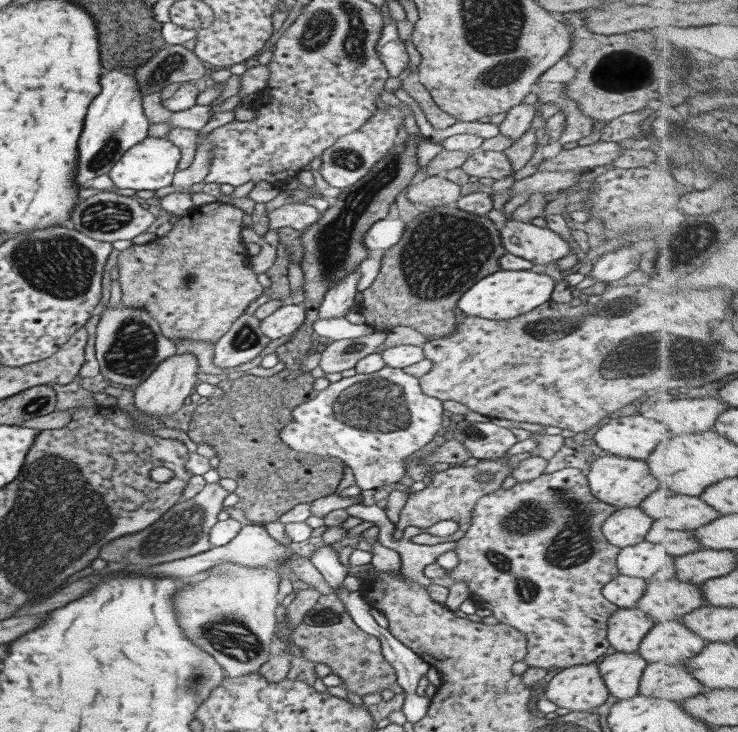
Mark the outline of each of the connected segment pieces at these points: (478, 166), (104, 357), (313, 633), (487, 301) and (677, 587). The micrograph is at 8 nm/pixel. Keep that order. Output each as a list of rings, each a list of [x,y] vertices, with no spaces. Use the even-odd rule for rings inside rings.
[[[474,150],[460,167],[467,175],[480,178],[503,179],[511,175],[509,158],[501,152]]]
[[[119,300],[119,304],[115,308],[111,308],[108,304],[109,302],[107,302],[104,310],[99,315],[99,322],[95,326],[94,355],[98,362],[99,372],[111,382],[123,385],[136,384],[137,386],[157,368],[157,364],[161,360],[165,360],[165,358],[175,354],[175,344],[169,338],[163,336],[155,320],[152,320],[140,308],[127,308],[127,306],[123,306],[121,300]]]
[[[347,611],[339,616],[339,622],[329,626],[309,627],[299,624],[291,630],[290,638],[301,649],[302,658],[311,660],[314,664],[327,665],[330,672],[342,680],[341,686],[345,690],[354,692],[361,698],[363,694],[379,693],[385,688],[391,689],[395,694],[402,692],[394,668],[381,657],[378,638],[359,630]]]
[[[499,269],[485,278],[475,282],[465,294],[462,294],[456,306],[469,317],[483,318],[485,320],[509,320],[521,314],[526,314],[551,298],[555,282],[545,273],[527,270]]]
[[[646,580],[636,608],[656,621],[682,620],[693,609],[706,607],[703,585],[683,580]]]

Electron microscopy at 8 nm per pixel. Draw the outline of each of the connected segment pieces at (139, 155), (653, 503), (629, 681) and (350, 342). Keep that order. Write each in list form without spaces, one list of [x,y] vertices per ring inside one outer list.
[[[147,135],[143,140],[127,149],[113,164],[107,175],[117,189],[156,191],[172,184],[179,158],[179,149],[167,137],[156,138]]]
[[[661,491],[650,493],[639,504],[639,509],[655,520],[671,520],[671,528],[675,530],[693,530],[701,529],[701,526],[717,521],[722,514],[709,506],[701,498],[693,496],[661,496]]]
[[[615,652],[598,661],[597,669],[608,694],[621,700],[637,695],[639,679],[647,665],[637,653]]]
[[[374,331],[368,335],[357,338],[340,339],[331,341],[320,352],[319,368],[324,374],[343,372],[353,368],[355,363],[363,356],[373,353],[373,350],[382,344],[386,335]]]

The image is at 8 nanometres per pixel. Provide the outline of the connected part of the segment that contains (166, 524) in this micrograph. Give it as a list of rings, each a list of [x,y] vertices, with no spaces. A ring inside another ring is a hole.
[[[204,483],[203,488],[193,498],[175,503],[148,528],[135,534],[126,534],[125,537],[108,543],[99,552],[99,556],[113,565],[147,568],[202,554],[212,548],[208,542],[208,533],[218,522],[217,515],[222,510],[221,504],[227,494],[227,490],[221,488],[218,483]]]

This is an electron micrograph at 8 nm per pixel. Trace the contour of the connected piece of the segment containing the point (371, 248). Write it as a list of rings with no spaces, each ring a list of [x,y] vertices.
[[[391,214],[369,226],[363,235],[363,246],[369,253],[380,253],[399,241],[403,229],[405,229],[405,222]]]

